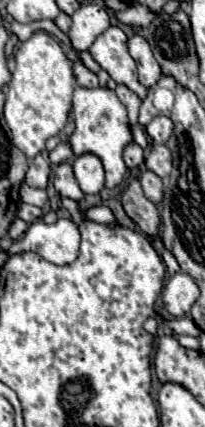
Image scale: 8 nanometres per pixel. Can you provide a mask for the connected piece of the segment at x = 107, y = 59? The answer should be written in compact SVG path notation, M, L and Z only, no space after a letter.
M117 25L101 33L89 53L111 75L111 79L115 79L115 83L127 85L139 95L139 99L147 97L147 89L137 79L137 65L127 51L127 35Z

